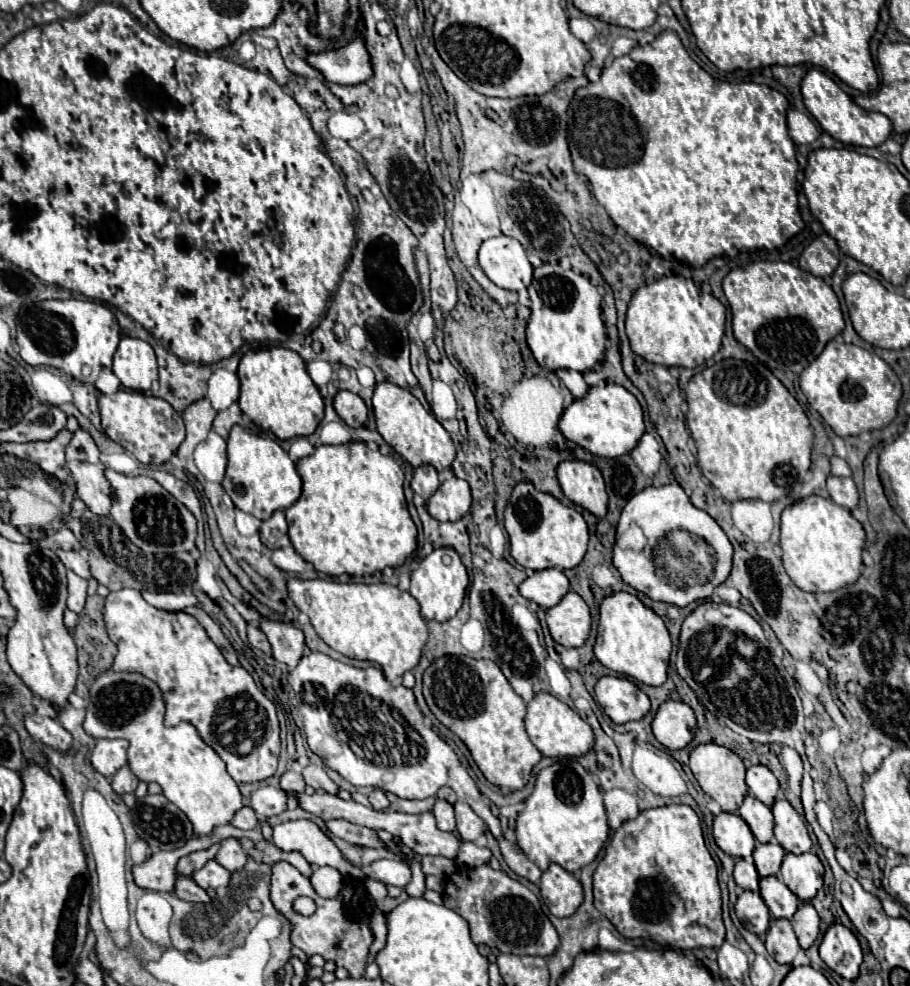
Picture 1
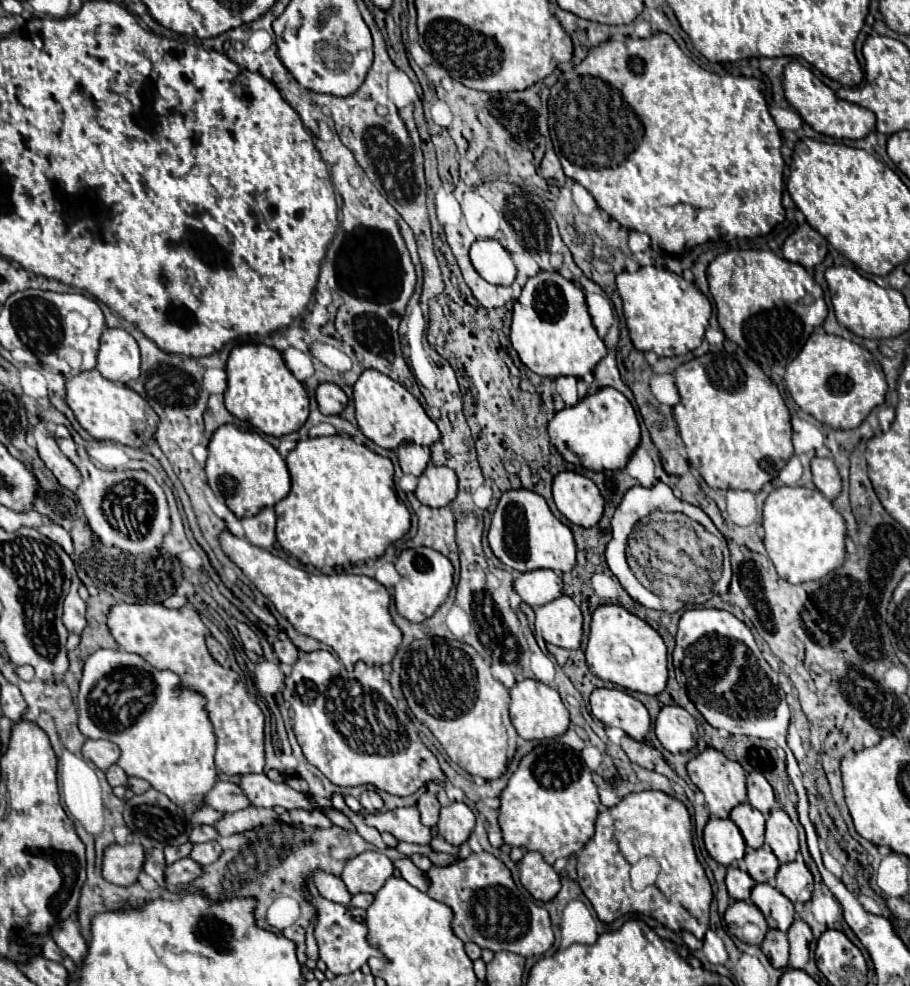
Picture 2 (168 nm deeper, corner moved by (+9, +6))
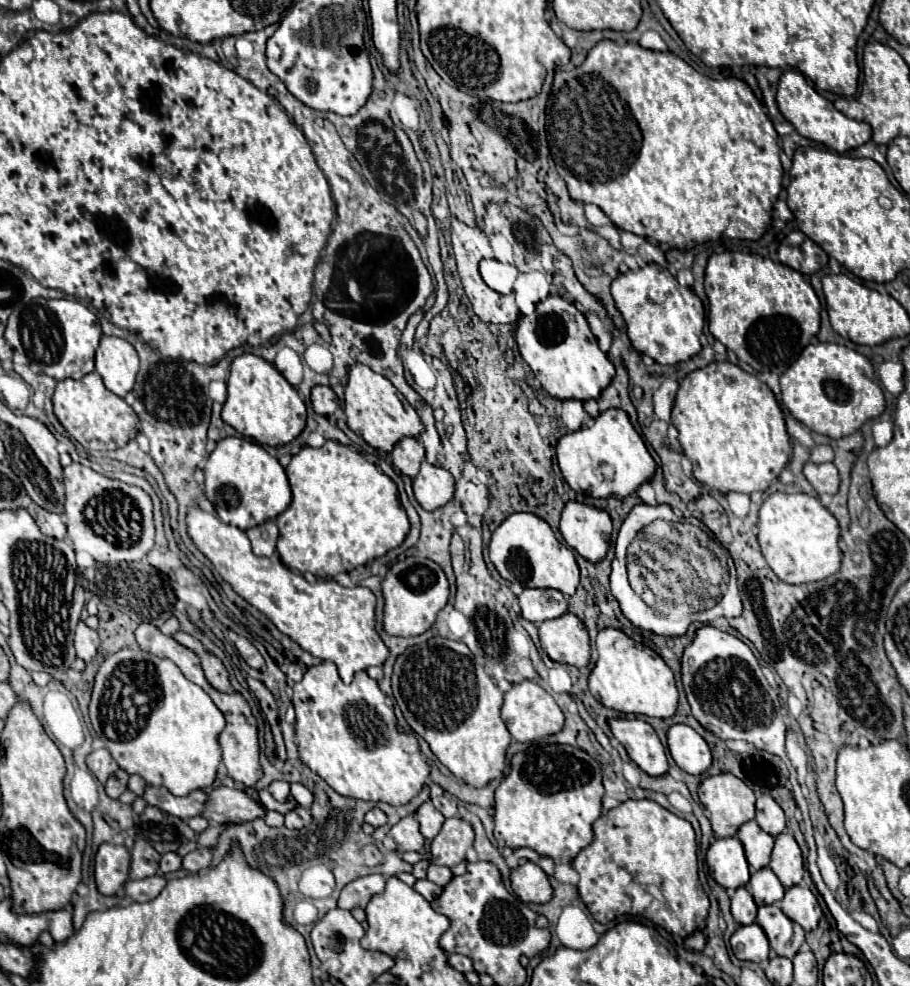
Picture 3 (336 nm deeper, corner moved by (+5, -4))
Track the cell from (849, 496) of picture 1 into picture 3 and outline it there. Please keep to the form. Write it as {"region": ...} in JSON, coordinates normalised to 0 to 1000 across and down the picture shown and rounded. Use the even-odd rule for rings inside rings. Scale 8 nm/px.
{"region":[[[887,468],[882,472],[882,482],[900,502],[904,502],[904,500],[918,502],[922,496],[922,480],[915,470]]]}

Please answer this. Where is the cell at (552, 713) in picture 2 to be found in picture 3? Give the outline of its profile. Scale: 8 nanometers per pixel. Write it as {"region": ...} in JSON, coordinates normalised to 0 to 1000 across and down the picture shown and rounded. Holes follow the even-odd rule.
{"region":[[[581,689],[562,695],[562,699],[555,703],[555,711],[551,715],[551,729],[566,752],[588,752],[588,749],[608,745],[616,741],[619,731],[621,731],[608,707],[592,693],[581,691]]]}

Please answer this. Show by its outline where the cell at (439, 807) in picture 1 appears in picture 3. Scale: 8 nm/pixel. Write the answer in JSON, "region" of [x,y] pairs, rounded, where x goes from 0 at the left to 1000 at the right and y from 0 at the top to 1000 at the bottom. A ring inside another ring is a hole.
{"region":[[[471,812],[465,814],[465,816],[456,823],[456,829],[458,829],[460,837],[463,837],[463,847],[469,849],[469,851],[476,851],[476,849],[482,845],[487,833],[489,833],[489,829],[487,829]]]}

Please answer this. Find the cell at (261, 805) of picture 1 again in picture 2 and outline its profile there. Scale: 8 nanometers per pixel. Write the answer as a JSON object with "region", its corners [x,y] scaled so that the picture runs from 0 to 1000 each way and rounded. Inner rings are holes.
{"region":[[[238,792],[238,796],[227,804],[227,816],[247,825],[276,818],[276,814],[271,814],[271,806],[267,806],[267,802],[263,802],[263,796],[254,792]]]}

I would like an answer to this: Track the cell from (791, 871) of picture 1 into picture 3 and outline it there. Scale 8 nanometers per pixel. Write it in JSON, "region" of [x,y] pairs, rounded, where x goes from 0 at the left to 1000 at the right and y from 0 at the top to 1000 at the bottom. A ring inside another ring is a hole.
{"region":[[[878,898],[863,904],[863,910],[856,914],[856,920],[869,934],[880,938],[885,946],[891,946],[904,928],[896,908],[887,900]]]}

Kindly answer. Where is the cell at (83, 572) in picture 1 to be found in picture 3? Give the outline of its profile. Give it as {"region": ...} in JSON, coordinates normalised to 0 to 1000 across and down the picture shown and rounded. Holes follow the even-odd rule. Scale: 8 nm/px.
{"region":[[[32,504],[27,506],[27,516],[36,522],[38,530],[43,532],[43,537],[45,537],[49,543],[63,545],[63,547],[71,545],[74,537],[71,537],[71,532],[69,532],[69,526],[67,526],[65,520],[56,520],[56,518],[52,518],[52,516],[47,516],[47,514],[43,514],[43,512],[38,512],[38,508],[34,508]]]}

